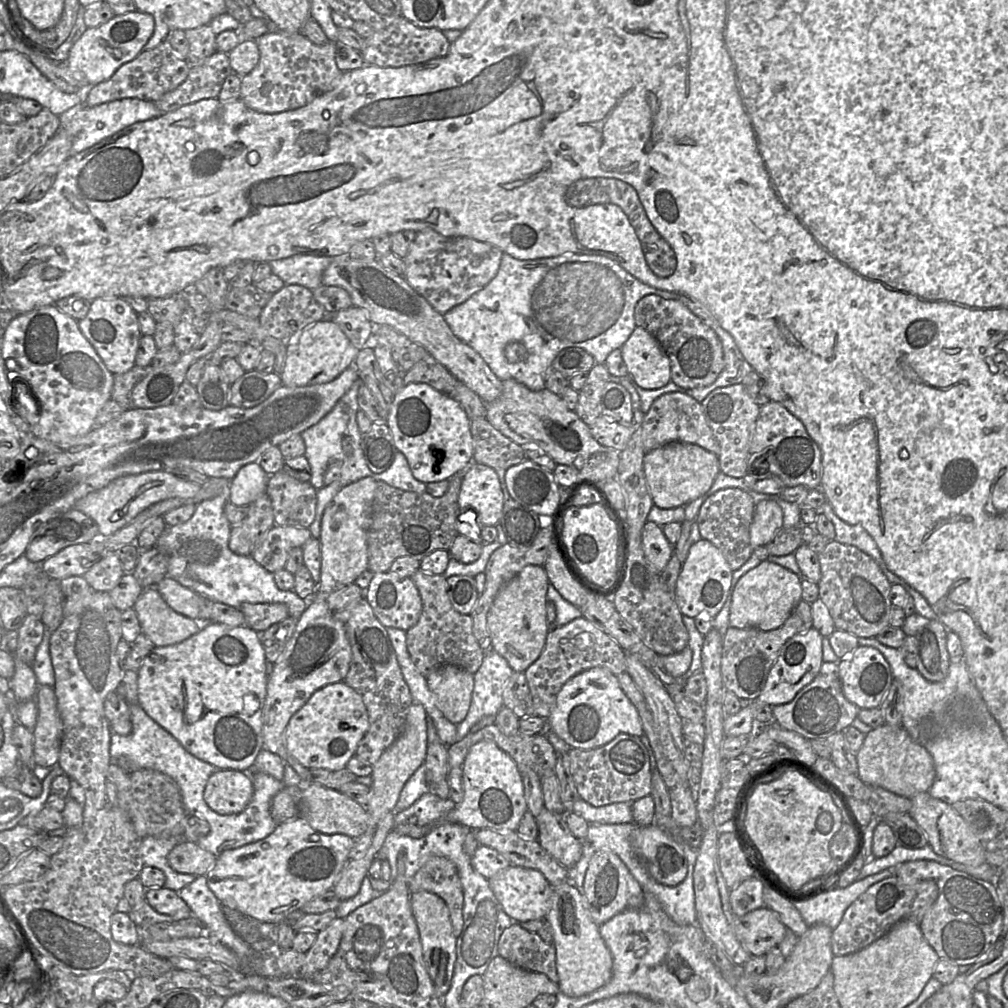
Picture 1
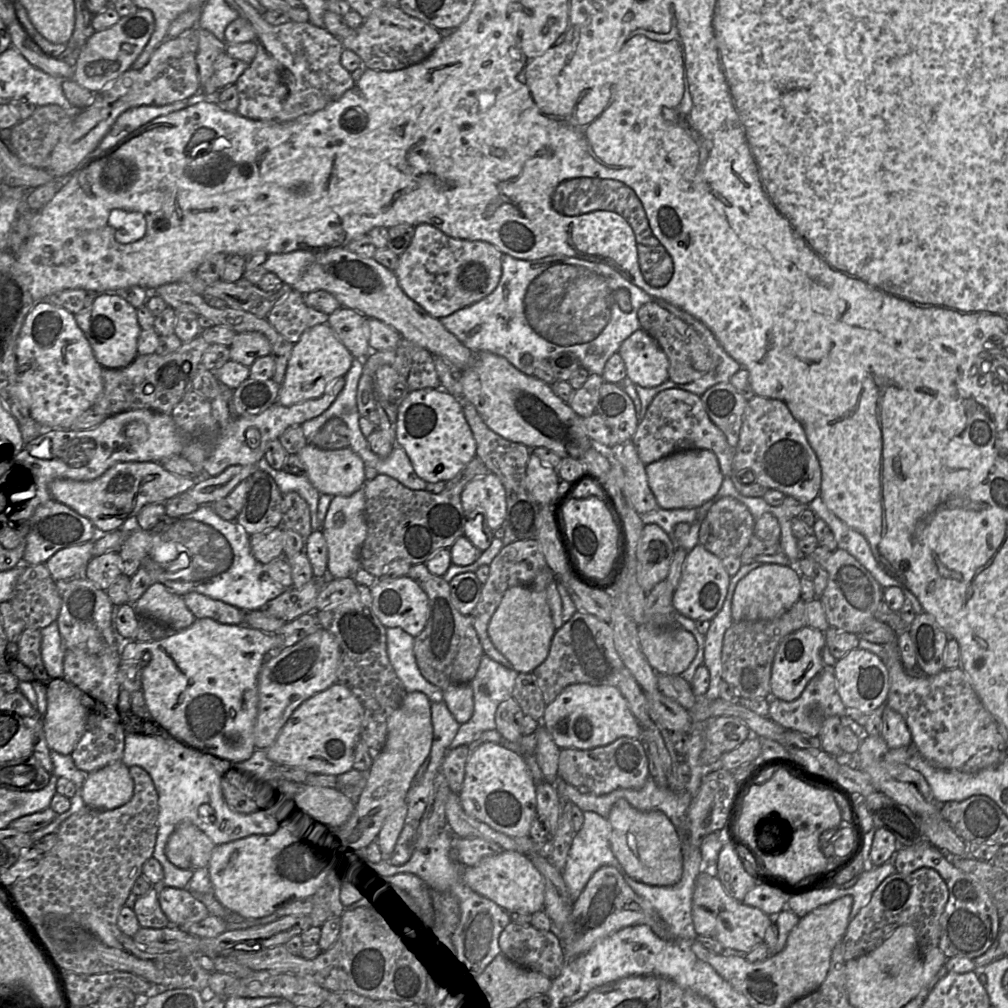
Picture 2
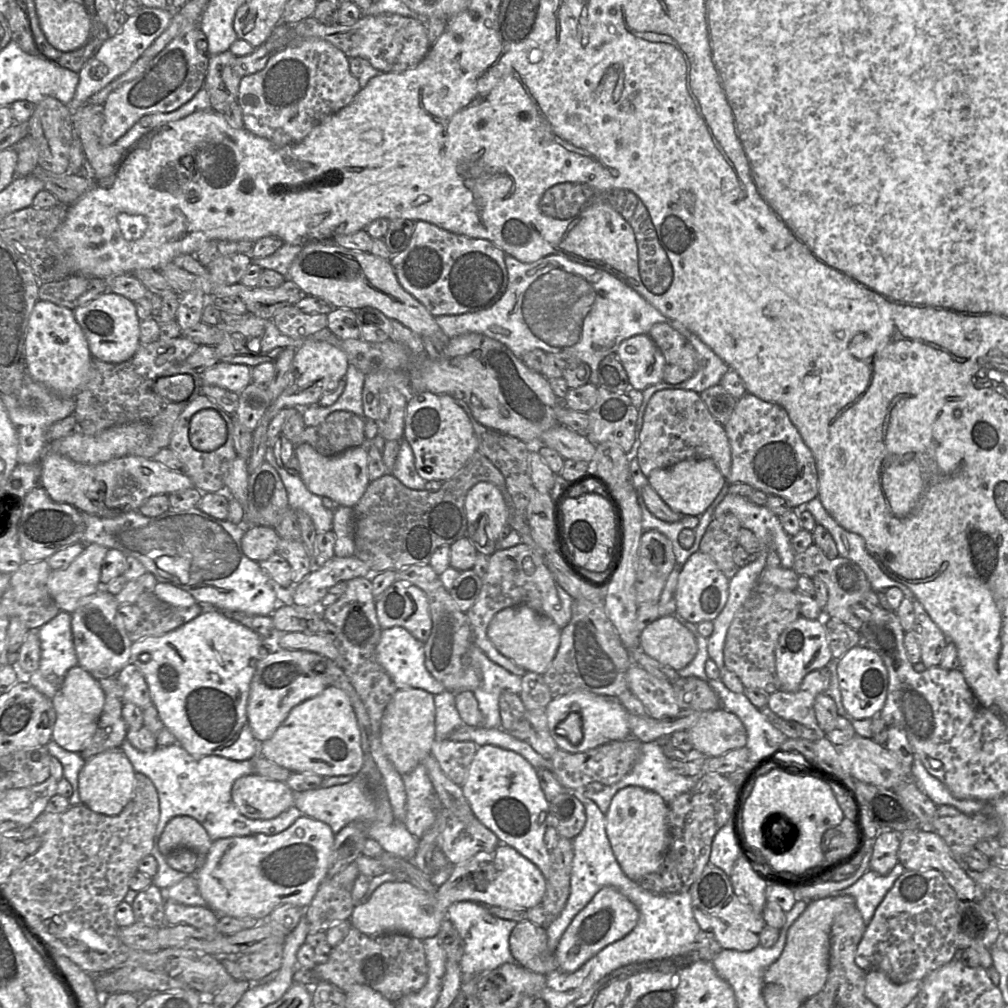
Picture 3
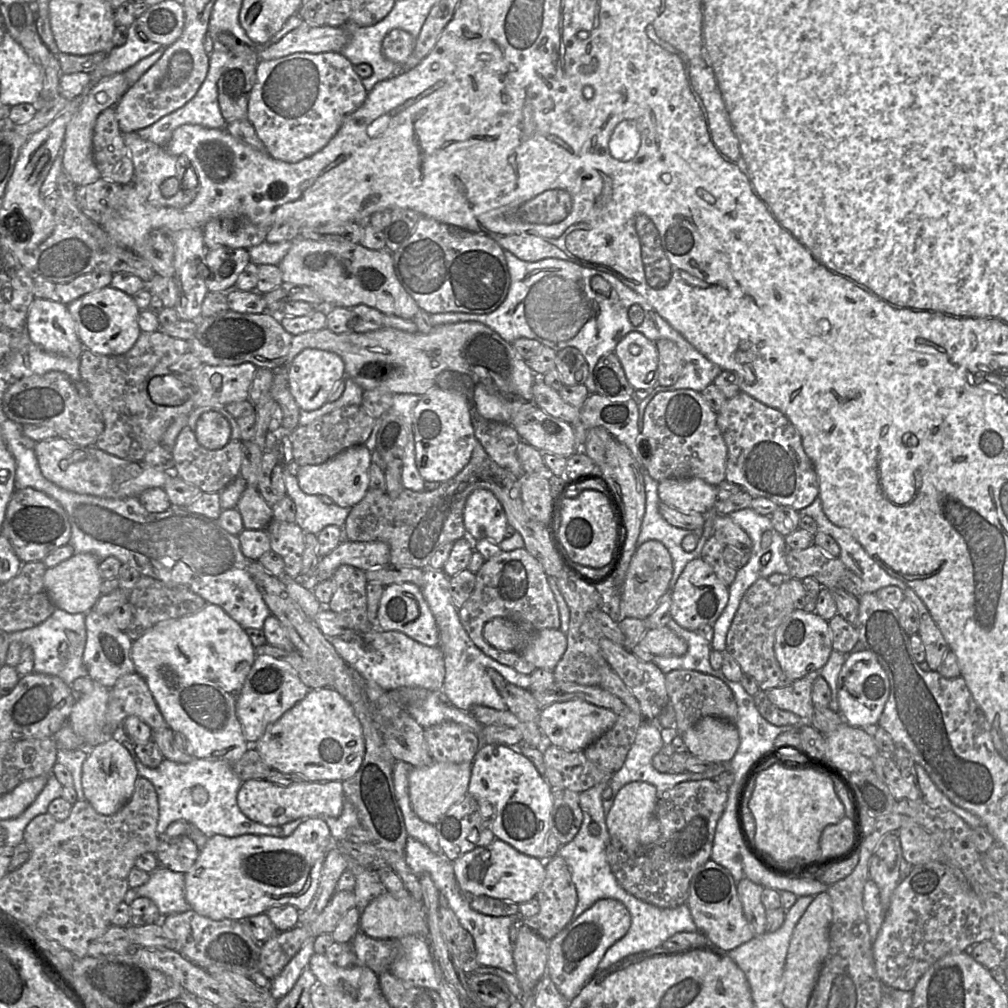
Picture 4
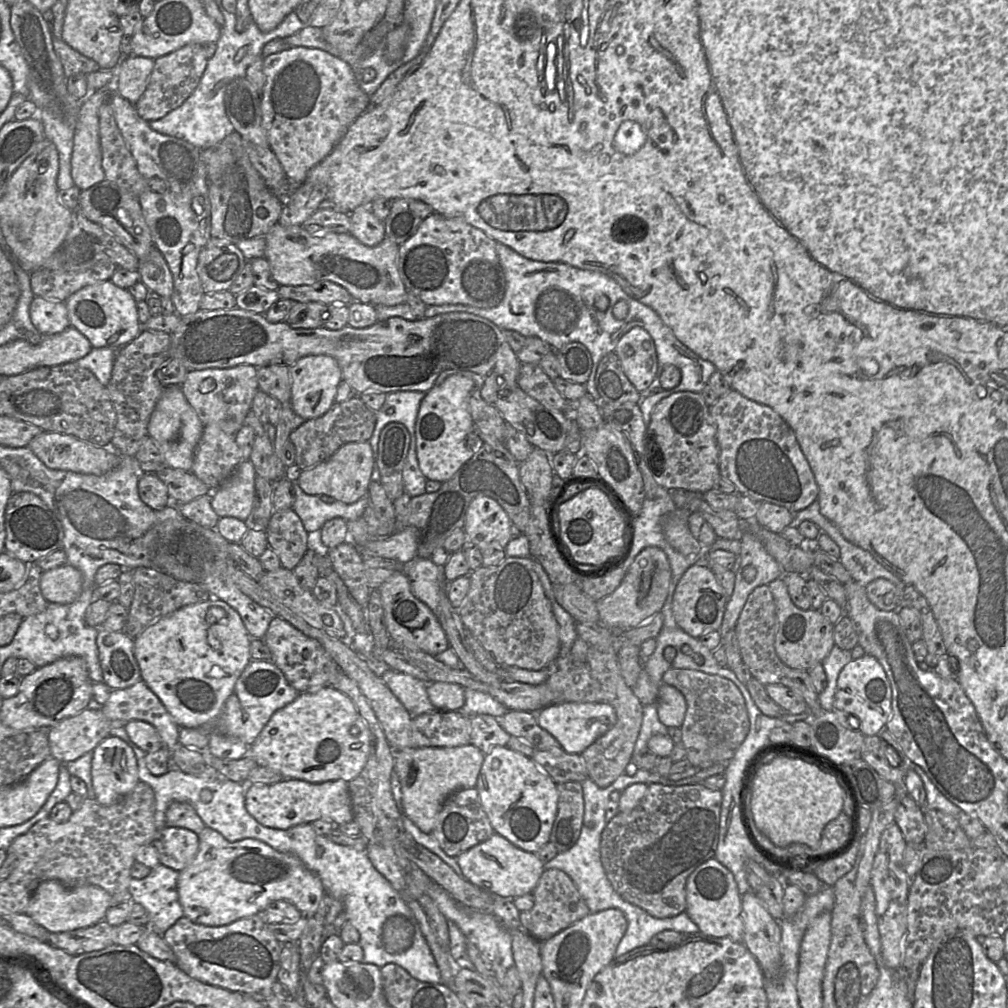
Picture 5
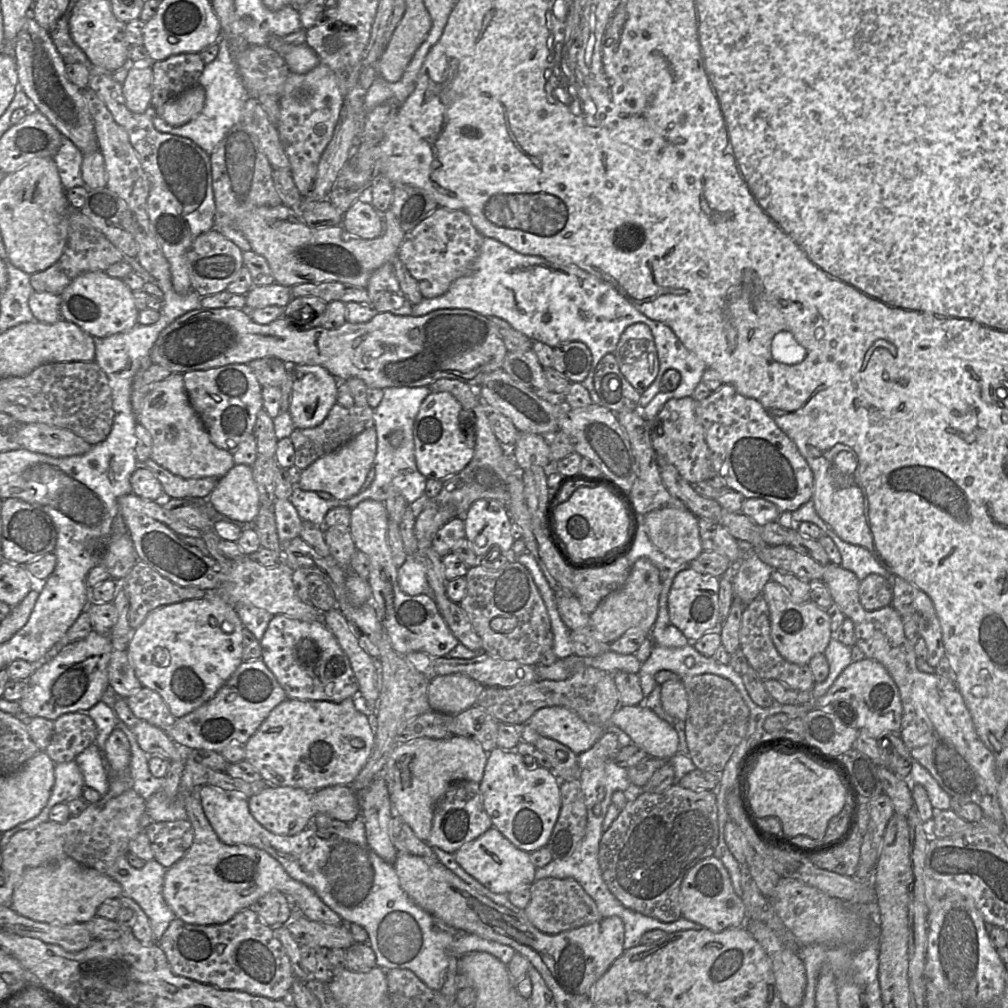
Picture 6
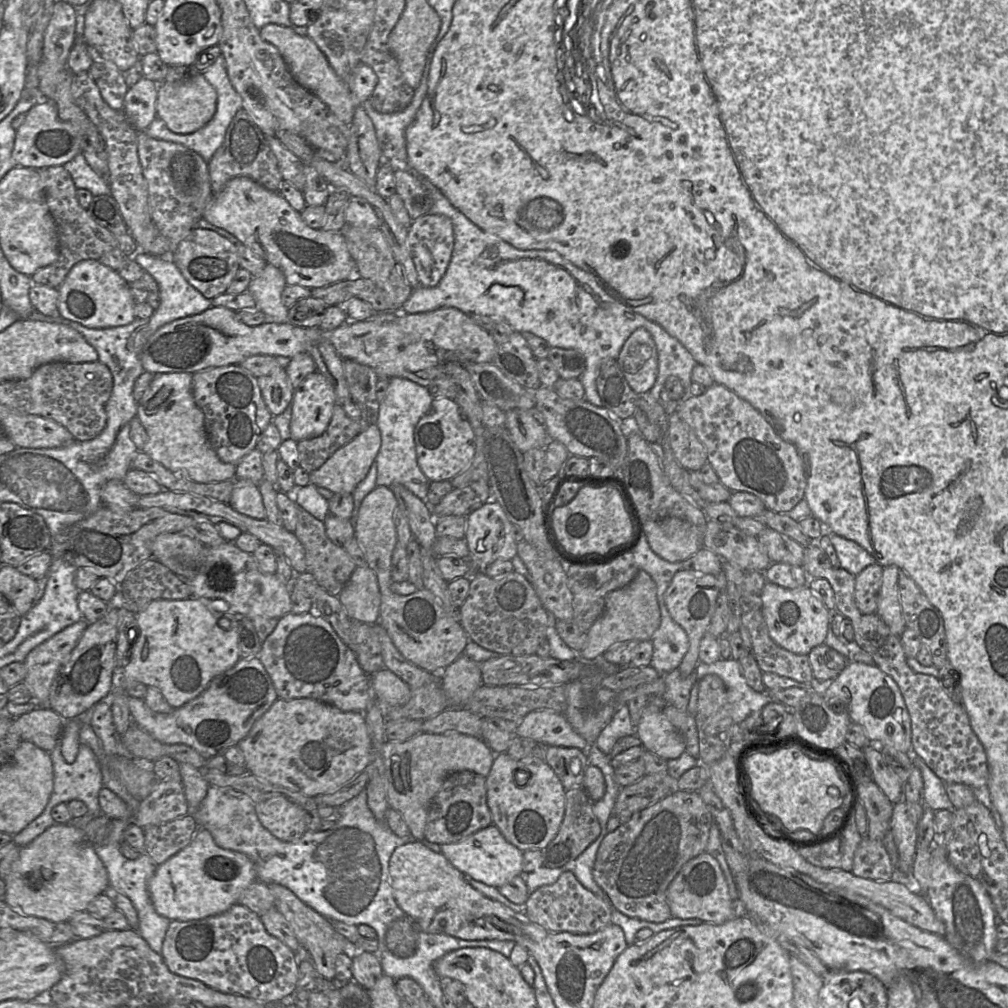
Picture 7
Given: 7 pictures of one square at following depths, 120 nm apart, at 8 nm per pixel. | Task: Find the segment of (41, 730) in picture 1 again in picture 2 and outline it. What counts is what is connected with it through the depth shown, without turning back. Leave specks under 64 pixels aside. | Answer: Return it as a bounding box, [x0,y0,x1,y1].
[42,678,95,755]

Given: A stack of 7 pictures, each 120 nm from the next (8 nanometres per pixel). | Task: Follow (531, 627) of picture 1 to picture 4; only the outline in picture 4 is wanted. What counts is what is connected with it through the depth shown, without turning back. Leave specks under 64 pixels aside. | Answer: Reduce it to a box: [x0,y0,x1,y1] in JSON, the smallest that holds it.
[483,617,567,671]

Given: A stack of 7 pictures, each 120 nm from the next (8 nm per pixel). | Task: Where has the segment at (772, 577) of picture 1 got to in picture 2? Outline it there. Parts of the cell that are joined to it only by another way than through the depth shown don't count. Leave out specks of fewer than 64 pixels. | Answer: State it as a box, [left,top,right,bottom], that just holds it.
[731,563,801,622]

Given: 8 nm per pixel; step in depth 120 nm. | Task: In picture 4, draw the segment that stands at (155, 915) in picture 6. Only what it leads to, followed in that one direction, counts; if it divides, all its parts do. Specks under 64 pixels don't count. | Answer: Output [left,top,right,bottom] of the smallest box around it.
[132,865,192,917]

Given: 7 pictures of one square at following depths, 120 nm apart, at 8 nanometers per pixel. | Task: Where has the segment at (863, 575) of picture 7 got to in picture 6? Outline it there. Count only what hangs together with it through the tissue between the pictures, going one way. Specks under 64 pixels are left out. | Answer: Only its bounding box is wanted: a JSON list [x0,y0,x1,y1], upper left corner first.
[859,574,891,611]

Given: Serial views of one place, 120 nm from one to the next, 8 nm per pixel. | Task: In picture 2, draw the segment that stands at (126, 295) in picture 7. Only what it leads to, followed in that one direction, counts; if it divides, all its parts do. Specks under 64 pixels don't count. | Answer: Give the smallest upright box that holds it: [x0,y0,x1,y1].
[75,293,141,368]

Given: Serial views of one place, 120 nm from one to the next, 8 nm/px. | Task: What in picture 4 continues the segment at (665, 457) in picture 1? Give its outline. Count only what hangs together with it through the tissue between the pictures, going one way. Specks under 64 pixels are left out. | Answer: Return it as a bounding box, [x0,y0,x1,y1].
[658,478,717,514]

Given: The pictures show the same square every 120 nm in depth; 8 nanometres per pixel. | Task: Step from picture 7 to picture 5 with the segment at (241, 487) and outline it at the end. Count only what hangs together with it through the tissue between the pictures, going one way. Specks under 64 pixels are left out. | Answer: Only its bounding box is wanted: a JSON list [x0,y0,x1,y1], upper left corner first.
[211,460,256,521]

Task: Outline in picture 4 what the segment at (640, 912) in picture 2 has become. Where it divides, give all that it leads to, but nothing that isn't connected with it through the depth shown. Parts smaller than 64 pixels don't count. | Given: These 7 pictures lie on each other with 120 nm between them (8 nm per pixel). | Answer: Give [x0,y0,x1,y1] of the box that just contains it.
[547,899,631,1001]

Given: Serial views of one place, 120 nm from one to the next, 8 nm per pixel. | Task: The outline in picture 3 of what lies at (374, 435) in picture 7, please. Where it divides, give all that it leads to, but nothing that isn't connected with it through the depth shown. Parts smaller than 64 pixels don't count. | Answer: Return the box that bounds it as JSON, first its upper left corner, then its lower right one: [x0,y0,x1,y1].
[294,443,369,507]

